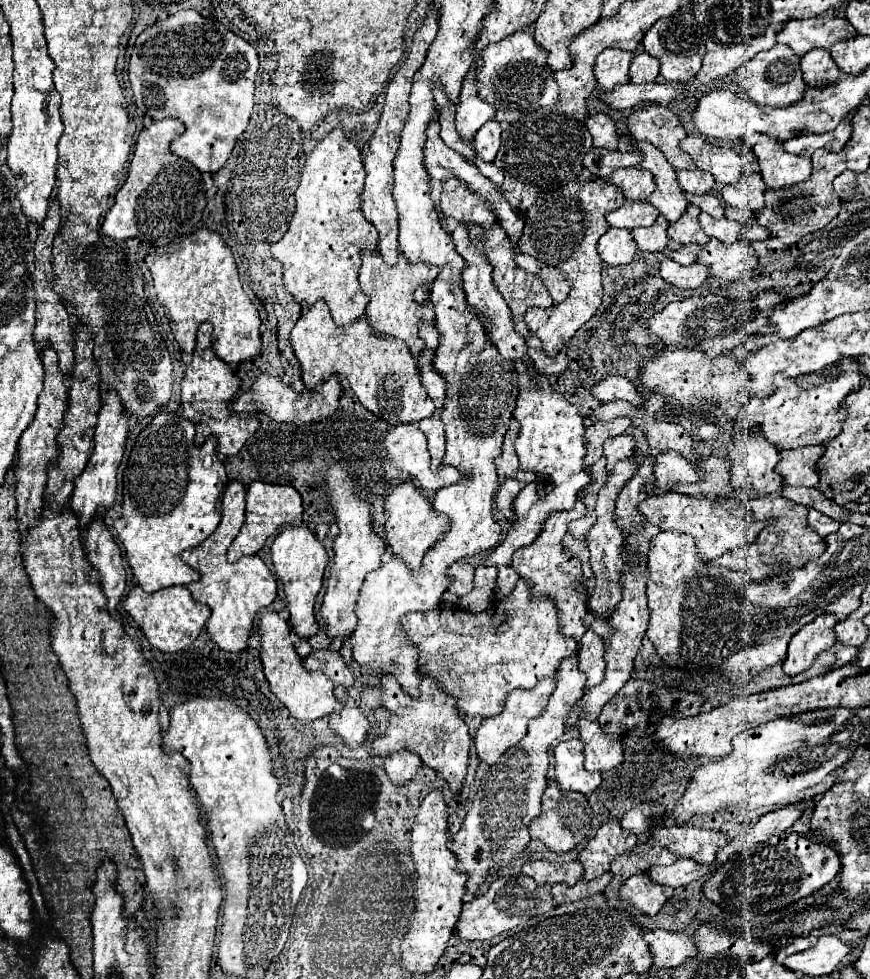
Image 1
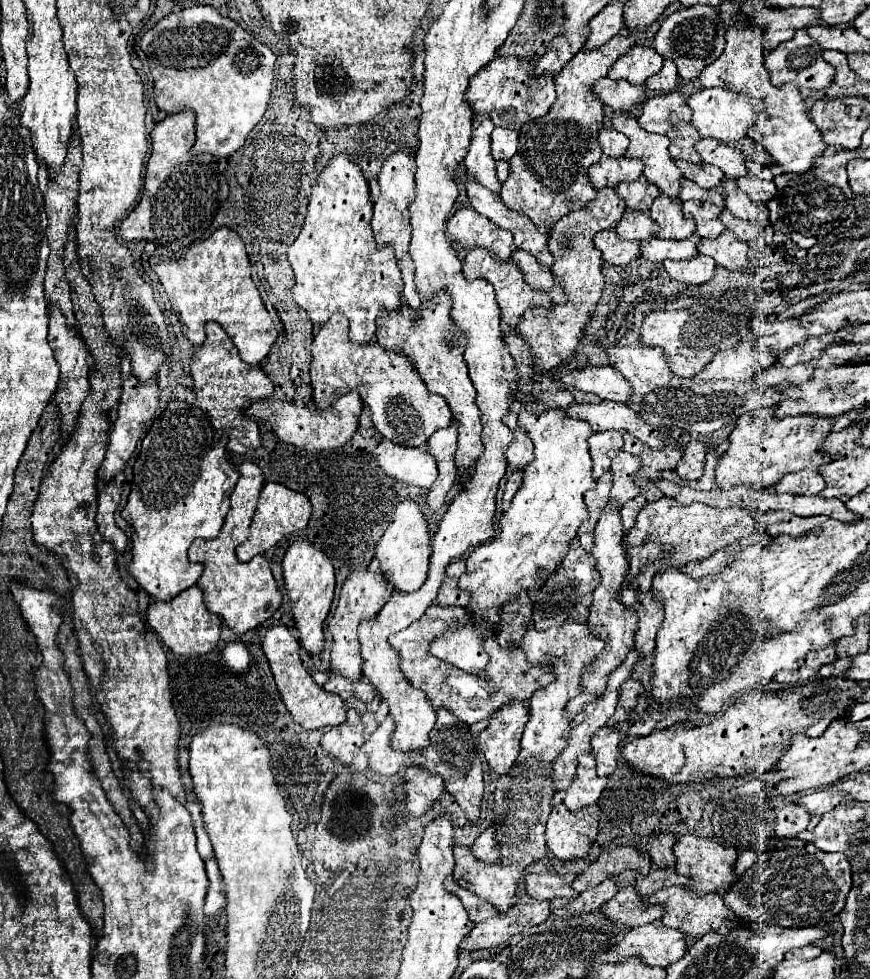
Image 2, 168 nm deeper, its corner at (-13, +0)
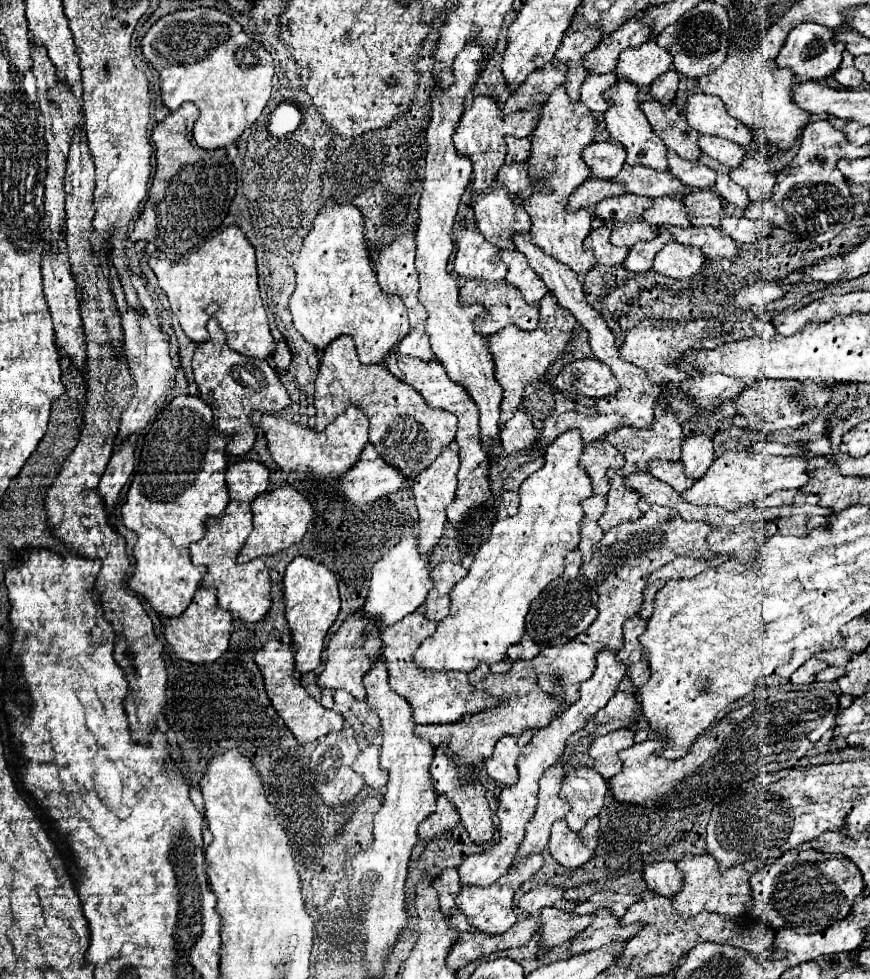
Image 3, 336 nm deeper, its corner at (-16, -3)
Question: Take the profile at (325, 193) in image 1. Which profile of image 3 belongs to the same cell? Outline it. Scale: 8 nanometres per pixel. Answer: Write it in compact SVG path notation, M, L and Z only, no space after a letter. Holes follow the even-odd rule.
M328 202L316 216L312 230L306 234L294 270L296 270L296 290L290 298L288 308L292 314L294 328L314 348L324 350L334 338L348 334L356 342L356 350L362 364L380 364L392 352L392 348L410 332L402 300L396 296L384 296L380 292L376 274L368 260L368 250L364 244L364 220L358 208L354 206L340 208Z

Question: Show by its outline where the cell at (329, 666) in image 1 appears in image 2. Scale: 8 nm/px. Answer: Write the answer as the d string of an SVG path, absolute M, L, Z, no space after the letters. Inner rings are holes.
M331 673L327 685L323 685L327 691L333 691L333 693L343 693L343 691L351 691L353 693L353 681L337 675L337 673Z

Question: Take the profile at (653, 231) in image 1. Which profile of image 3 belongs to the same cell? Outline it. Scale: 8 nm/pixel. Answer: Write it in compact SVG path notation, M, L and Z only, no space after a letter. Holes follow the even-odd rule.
M672 196L652 198L652 206L642 214L642 218L654 226L690 226L684 202Z

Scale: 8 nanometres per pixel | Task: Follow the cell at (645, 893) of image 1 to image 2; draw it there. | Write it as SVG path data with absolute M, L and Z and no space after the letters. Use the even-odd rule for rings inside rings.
M623 887L603 907L603 913L617 925L641 927L659 921L665 915L665 905L647 905L647 899L637 895L635 887Z

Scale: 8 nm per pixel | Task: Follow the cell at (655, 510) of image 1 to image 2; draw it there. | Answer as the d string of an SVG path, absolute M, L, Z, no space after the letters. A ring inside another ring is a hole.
M663 497L655 503L645 505L637 515L633 529L629 531L629 537L625 539L625 545L641 545L647 539L653 539L663 545L665 555L659 557L657 563L643 567L641 575L633 581L633 585L643 591L651 589L651 579L657 571L665 571L671 565L687 565L691 561L703 561L703 559L711 557L715 551L719 551L735 541L741 541L743 537L749 537L751 531L755 529L755 523L757 523L757 515L753 511L737 509L737 507L715 509L715 507L707 507L703 503L679 505L673 497ZM675 547L677 547L675 555L669 557L669 551Z

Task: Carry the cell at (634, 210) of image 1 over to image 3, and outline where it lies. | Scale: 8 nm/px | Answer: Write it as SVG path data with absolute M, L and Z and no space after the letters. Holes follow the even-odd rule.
M644 220L634 222L634 224L614 224L612 234L610 234L610 242L614 246L634 246L640 240L652 240L656 238L660 232L656 226L644 224Z

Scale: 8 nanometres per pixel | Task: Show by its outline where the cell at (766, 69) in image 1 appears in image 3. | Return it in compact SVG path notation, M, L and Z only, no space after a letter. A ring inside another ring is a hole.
M814 22L800 24L788 34L776 62L780 64L780 68L788 66L796 74L798 80L820 82L820 80L824 80L824 78L828 78L836 72L836 68L842 62L842 52L846 50L844 42L834 42L834 34L836 32L832 28L826 28L826 26L820 26L820 24L814 24Z

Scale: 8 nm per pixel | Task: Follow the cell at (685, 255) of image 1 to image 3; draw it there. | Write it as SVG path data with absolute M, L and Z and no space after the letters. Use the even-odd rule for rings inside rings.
M656 236L654 240L648 242L638 242L628 250L628 256L624 258L624 268L630 272L648 272L652 268L652 258L656 256L656 252L668 242L672 240L672 236Z

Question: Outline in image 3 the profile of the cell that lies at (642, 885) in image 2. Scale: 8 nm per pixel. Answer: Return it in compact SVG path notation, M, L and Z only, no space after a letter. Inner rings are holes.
M646 890L646 892L638 894L638 896L616 894L616 892L596 892L594 896L590 896L590 900L578 904L578 906L574 908L574 912L576 912L576 914L592 914L592 912L596 912L598 908L608 908L616 918L622 918L630 904L634 904L634 902L640 900L640 898L650 898L650 896L654 896L652 890Z

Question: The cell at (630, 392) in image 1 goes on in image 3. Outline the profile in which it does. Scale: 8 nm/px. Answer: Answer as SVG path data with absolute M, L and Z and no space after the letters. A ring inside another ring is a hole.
M596 358L576 360L562 368L556 376L556 386L568 394L582 394L590 398L612 396L618 388L616 378L612 376L606 364L600 364Z

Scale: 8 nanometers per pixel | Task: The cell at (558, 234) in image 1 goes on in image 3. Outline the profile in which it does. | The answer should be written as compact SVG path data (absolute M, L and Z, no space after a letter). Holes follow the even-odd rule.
M548 294L540 300L540 320L538 320L538 328L534 332L524 332L516 326L508 326L508 328L490 336L488 344L490 344L490 354L494 360L496 380L502 384L502 390L504 390L504 398L500 404L500 420L498 420L500 428L518 410L518 406L522 402L524 388L532 382L538 382L544 376L546 368L564 352L574 324L576 324L574 316L568 310L560 308L556 304L556 298L552 294Z

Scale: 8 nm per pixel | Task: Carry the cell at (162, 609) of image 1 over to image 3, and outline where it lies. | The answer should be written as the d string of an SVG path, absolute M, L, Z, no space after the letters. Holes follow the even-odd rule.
M198 588L186 612L178 618L170 618L164 628L164 636L172 646L174 654L180 660L188 660L192 664L206 664L218 660L228 650L230 634L232 634L232 616L228 610L222 610L218 606L214 588Z

